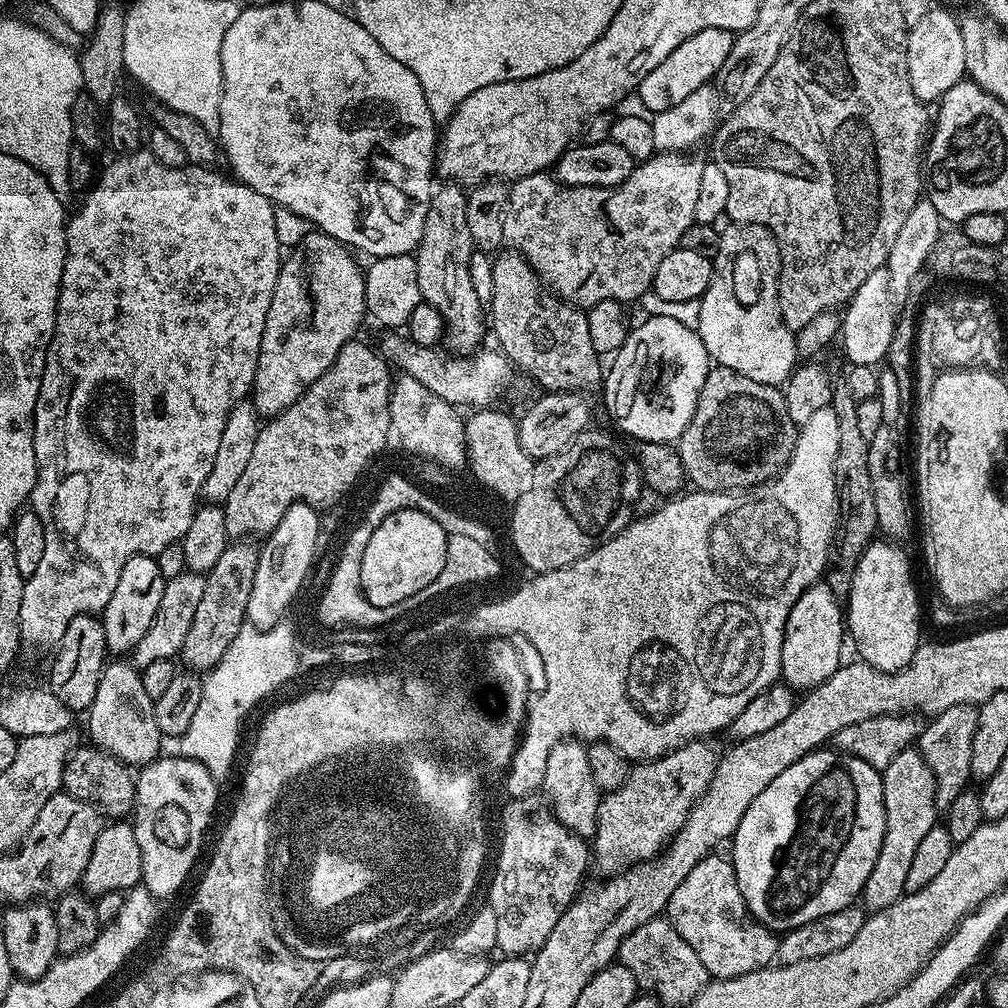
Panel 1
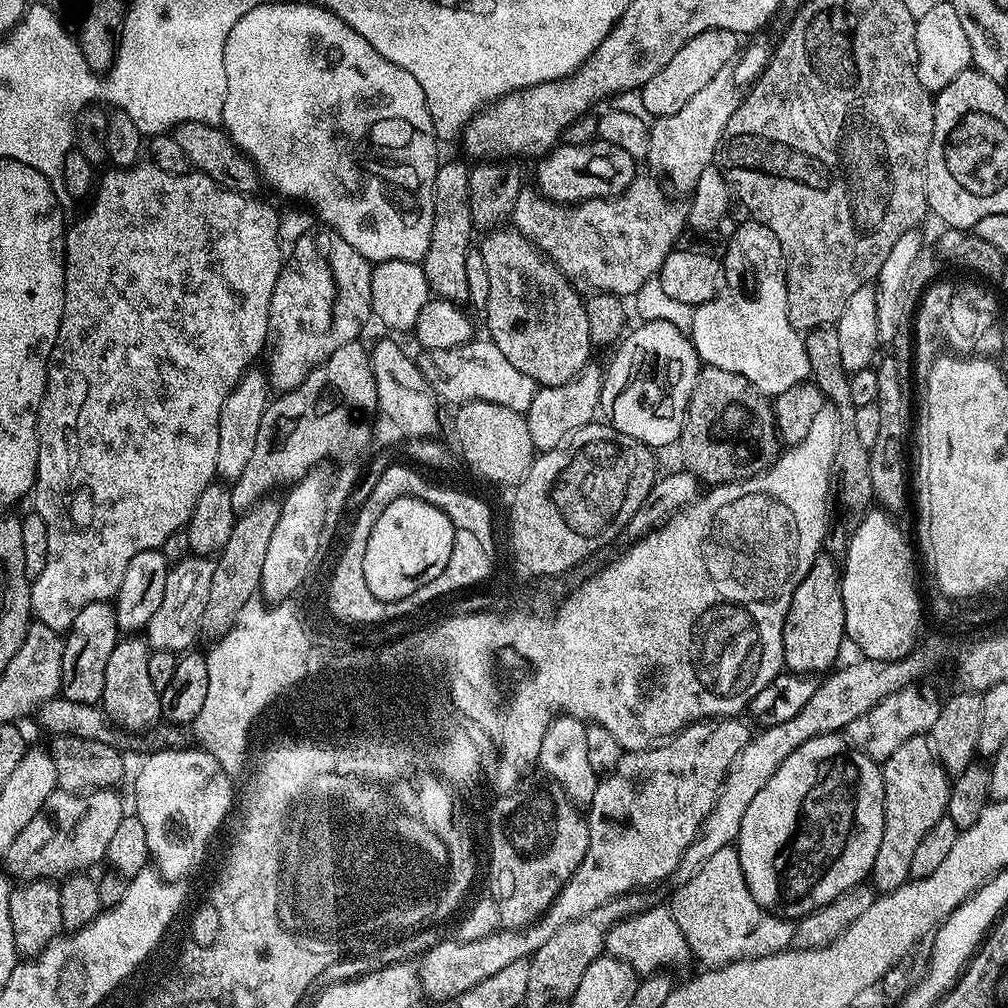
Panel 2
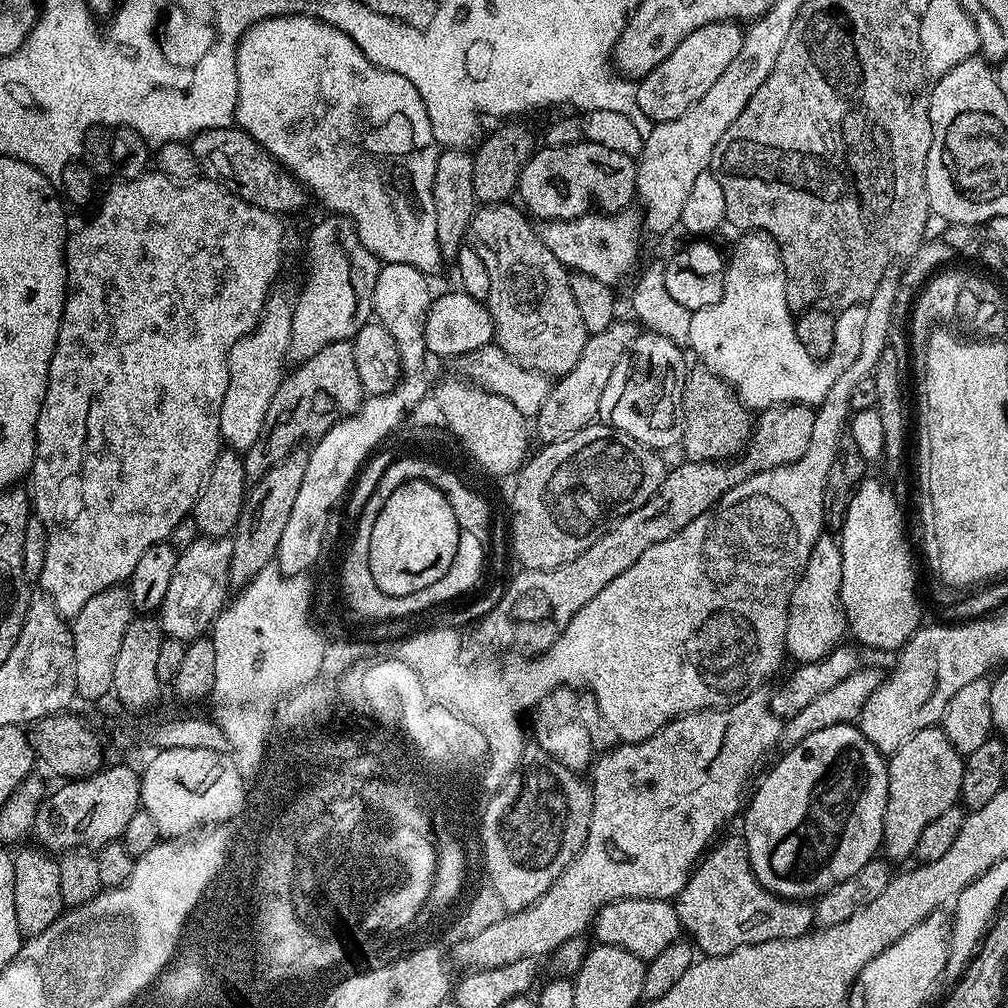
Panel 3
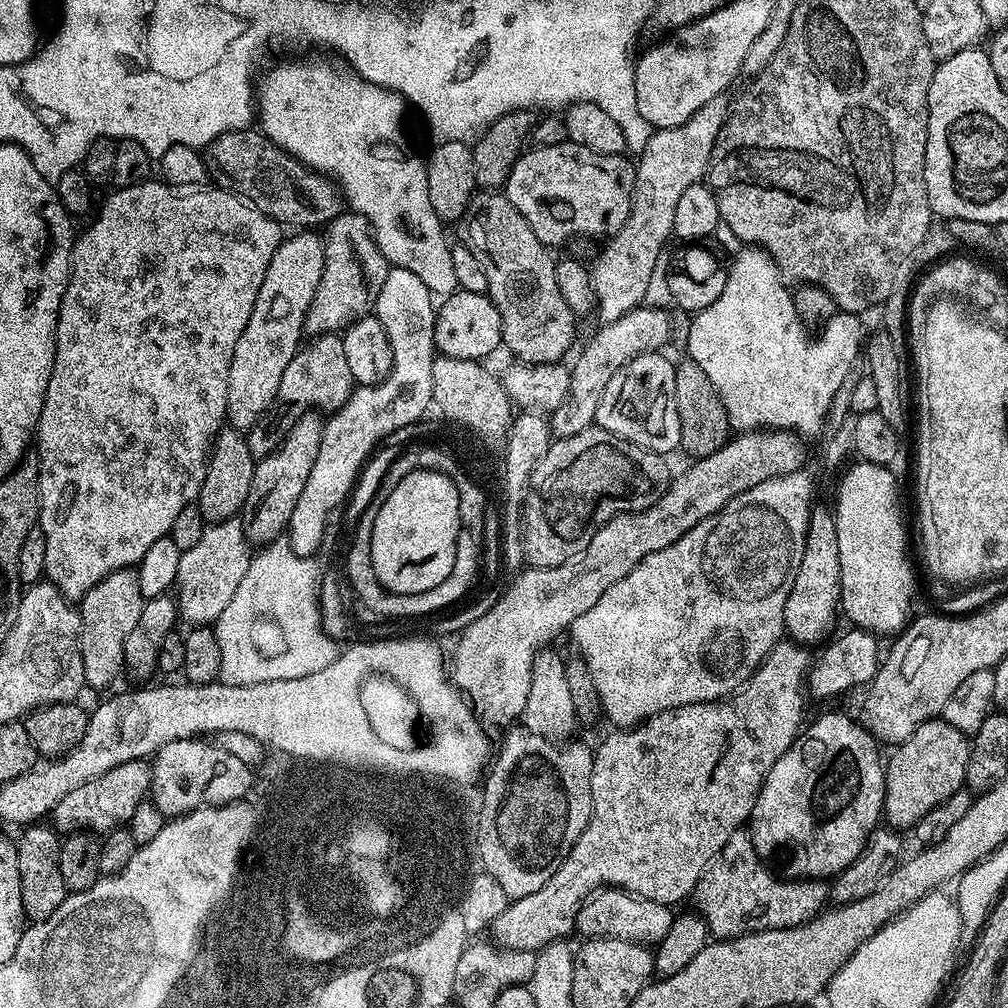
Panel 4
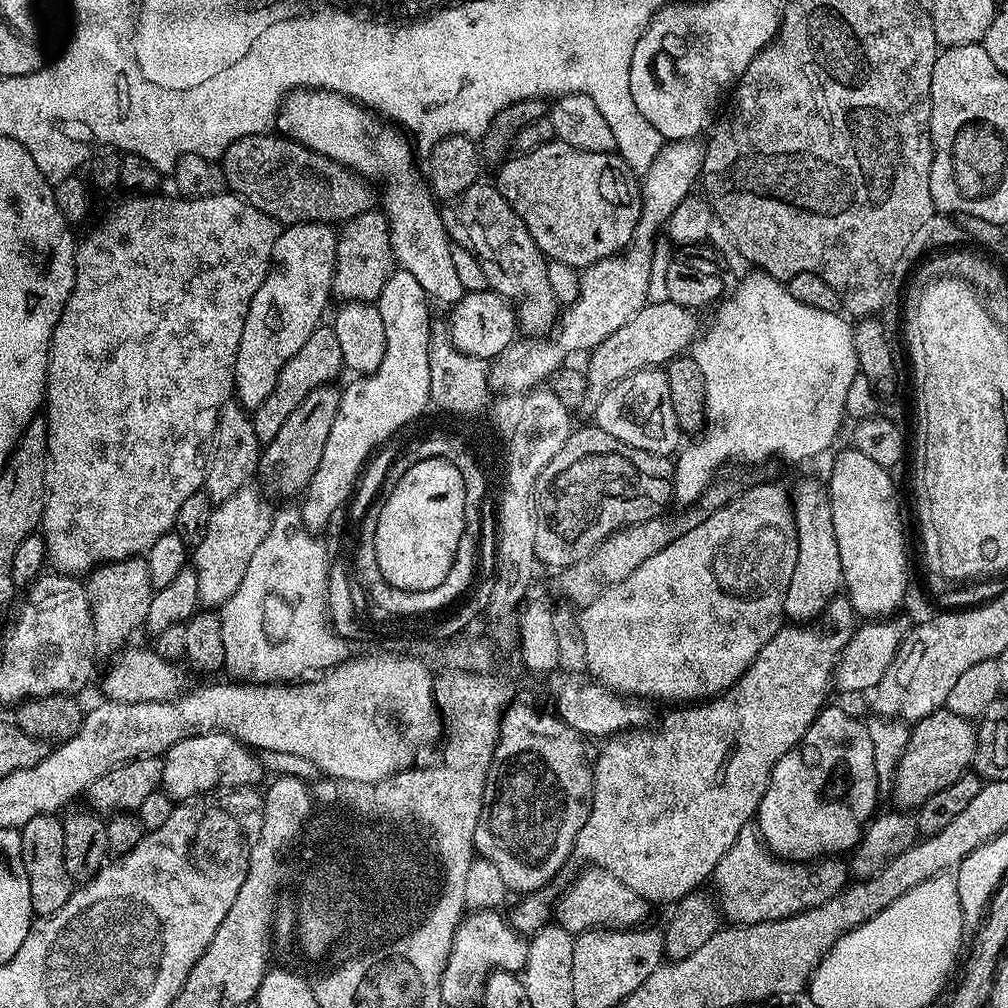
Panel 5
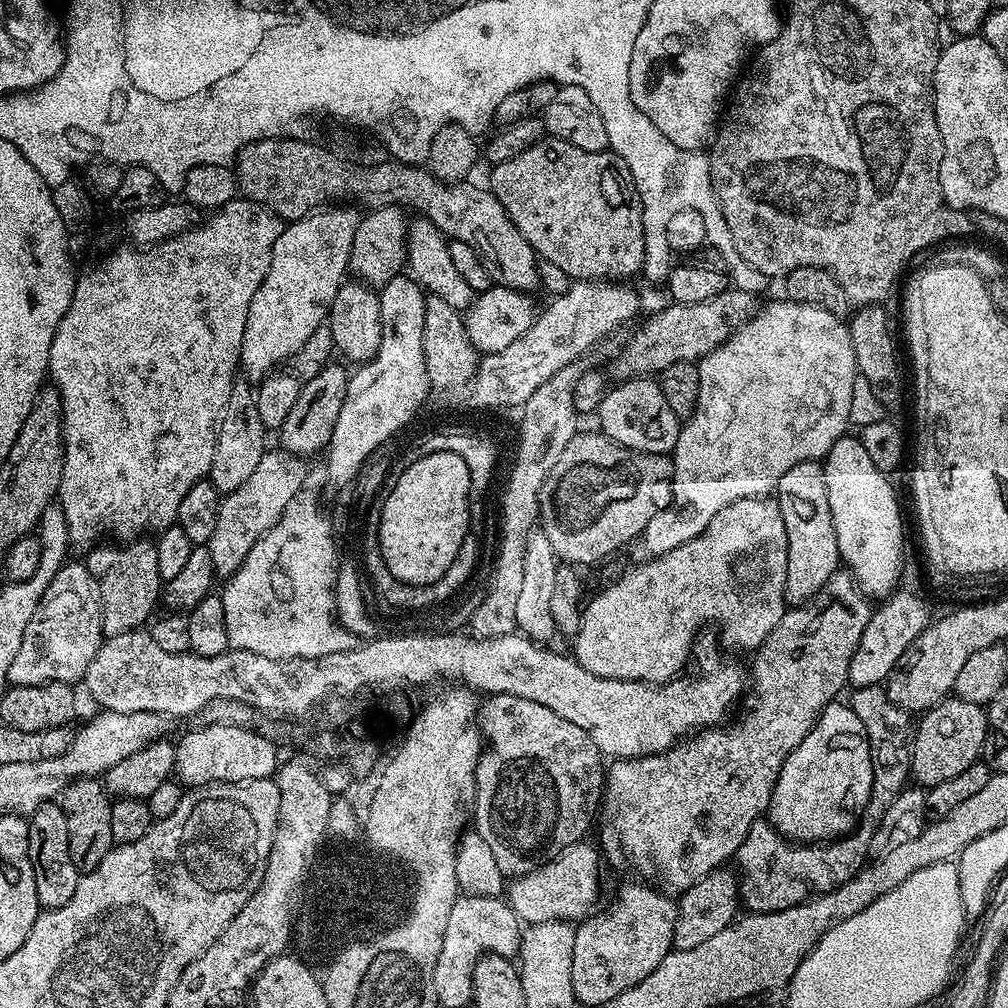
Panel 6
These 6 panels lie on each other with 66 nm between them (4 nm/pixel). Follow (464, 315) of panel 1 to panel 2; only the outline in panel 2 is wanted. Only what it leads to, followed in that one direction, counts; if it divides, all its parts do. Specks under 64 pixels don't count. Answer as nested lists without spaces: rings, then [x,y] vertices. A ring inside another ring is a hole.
[[[445,159],[434,178],[434,226],[430,234],[430,250],[422,267],[431,291],[439,299],[464,302],[468,299],[466,286],[466,254],[473,247],[474,225],[470,214],[470,168],[460,160]]]

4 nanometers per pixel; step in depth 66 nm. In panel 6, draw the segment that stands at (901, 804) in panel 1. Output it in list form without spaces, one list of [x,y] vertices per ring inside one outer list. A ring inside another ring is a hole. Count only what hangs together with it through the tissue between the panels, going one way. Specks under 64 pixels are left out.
[[[945,698],[919,717],[912,738],[911,779],[927,790],[979,761],[988,737],[988,713],[974,702]]]

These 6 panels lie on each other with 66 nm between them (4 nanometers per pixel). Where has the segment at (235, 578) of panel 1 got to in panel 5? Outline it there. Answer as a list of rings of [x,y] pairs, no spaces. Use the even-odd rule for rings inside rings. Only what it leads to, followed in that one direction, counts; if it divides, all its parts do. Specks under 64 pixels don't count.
[[[332,384],[310,390],[294,410],[282,422],[282,430],[274,439],[267,441],[260,453],[261,465],[272,464],[272,488],[284,496],[303,493],[308,487],[318,462],[322,462],[322,450],[326,450],[326,438],[330,438],[330,429],[334,427],[334,414],[338,414],[338,402],[341,389]]]

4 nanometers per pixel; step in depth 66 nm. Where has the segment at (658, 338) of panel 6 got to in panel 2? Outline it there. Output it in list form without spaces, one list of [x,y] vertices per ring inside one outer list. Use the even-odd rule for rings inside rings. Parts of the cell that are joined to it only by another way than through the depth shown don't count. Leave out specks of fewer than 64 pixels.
[[[589,362],[570,382],[562,382],[558,386],[549,388],[537,387],[534,402],[526,414],[530,442],[533,449],[549,452],[565,443],[582,426],[593,423],[600,412],[600,395],[604,385],[605,369]]]

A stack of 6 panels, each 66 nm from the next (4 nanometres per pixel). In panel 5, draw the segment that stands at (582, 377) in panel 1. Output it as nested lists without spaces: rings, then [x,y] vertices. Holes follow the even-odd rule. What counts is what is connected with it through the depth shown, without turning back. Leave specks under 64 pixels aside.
[[[491,183],[471,184],[455,200],[443,205],[440,217],[449,240],[476,255],[488,279],[489,289],[509,300],[516,309],[519,331],[525,337],[551,333],[562,308],[554,298],[554,290],[550,290],[548,260],[534,238],[530,238],[530,230],[526,230],[522,218],[514,214],[510,202],[502,198],[500,191]]]

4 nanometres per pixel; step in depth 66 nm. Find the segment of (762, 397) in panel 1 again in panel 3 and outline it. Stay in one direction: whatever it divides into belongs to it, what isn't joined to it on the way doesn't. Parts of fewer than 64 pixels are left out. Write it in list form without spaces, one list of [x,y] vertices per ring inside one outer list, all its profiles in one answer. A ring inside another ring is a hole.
[[[703,366],[689,367],[684,377],[682,449],[689,460],[727,462],[748,443],[754,432],[753,413],[740,401],[734,389],[721,376]]]

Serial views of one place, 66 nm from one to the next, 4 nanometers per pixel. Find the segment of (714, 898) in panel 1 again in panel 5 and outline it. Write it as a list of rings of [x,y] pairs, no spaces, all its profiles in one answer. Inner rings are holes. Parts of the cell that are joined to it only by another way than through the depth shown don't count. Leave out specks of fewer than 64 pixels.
[[[751,823],[742,826],[742,834],[734,838],[734,846],[730,846],[726,854],[722,854],[722,862],[718,862],[718,866],[712,871],[710,884],[716,887],[714,896],[718,901],[719,911],[729,925],[762,923],[765,926],[772,926],[776,919],[802,914],[806,910],[813,910],[814,906],[824,908],[830,902],[830,898],[845,891],[850,884],[850,868],[842,861],[840,858],[821,858],[812,863],[782,860],[764,843],[759,827]]]

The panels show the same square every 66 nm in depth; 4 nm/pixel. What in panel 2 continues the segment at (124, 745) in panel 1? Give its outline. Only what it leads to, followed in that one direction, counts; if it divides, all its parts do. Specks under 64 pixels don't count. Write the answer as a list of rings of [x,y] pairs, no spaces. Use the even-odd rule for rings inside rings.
[[[128,634],[117,639],[114,651],[106,662],[106,686],[102,701],[104,713],[117,729],[144,732],[155,720],[161,719],[160,692],[150,682],[150,649],[140,634]]]

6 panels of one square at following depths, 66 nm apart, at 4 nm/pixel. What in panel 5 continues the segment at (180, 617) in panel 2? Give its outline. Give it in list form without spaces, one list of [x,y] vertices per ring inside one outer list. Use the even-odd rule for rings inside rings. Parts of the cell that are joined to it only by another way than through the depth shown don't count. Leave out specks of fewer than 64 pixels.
[[[245,486],[238,494],[230,494],[221,504],[215,505],[210,514],[210,526],[206,526],[206,538],[194,546],[190,556],[191,567],[198,574],[199,603],[205,609],[216,610],[242,586],[246,566],[254,558],[254,550],[262,546],[262,538],[270,534],[274,508],[264,501],[264,496],[253,486]]]

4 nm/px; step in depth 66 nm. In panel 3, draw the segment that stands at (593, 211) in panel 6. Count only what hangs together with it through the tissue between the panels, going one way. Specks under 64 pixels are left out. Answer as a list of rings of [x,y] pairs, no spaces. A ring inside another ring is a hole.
[[[587,142],[557,148],[544,146],[534,151],[524,164],[518,200],[540,222],[573,220],[593,210],[605,214],[619,212],[627,209],[637,195],[636,167],[633,157],[618,154],[618,150],[606,150],[606,146]]]

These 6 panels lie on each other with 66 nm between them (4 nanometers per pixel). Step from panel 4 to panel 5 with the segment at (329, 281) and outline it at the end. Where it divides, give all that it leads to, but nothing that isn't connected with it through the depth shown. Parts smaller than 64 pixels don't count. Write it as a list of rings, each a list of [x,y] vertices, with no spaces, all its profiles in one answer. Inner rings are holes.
[[[373,210],[358,214],[347,221],[338,232],[338,254],[332,283],[332,295],[337,301],[379,301],[382,286],[391,278],[397,267],[392,254],[388,220],[383,211]]]

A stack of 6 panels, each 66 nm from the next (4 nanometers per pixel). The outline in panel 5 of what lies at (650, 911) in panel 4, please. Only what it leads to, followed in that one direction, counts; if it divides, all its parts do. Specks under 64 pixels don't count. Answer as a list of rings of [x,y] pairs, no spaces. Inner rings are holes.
[[[595,866],[583,869],[585,872],[565,890],[560,901],[554,904],[554,920],[559,927],[573,934],[590,932],[594,928],[638,928],[650,911],[647,900],[643,900],[626,882],[618,882],[614,874]]]

